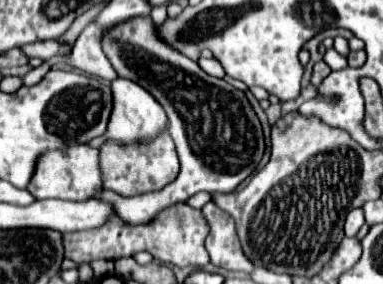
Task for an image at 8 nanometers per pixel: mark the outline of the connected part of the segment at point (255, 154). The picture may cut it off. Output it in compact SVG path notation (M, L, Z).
M145 16L129 20L119 28L111 28L111 32L103 36L103 52L115 72L121 78L141 84L165 108L167 130L181 160L179 176L163 190L133 198L123 198L111 190L103 190L99 196L93 196L97 200L111 200L111 204L115 204L115 214L133 226L151 222L159 210L175 202L187 202L201 190L233 192L247 176L251 176L265 154L261 122L245 94L225 80L205 74L197 62L175 52L175 48L167 48L167 44L159 40L159 32L155 32L155 28L155 22Z

